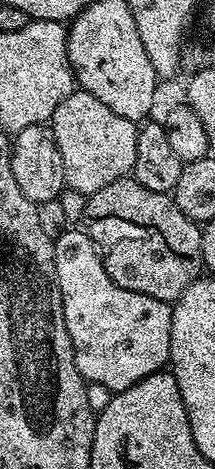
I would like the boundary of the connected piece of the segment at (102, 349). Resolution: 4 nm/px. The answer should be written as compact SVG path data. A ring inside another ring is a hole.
M84 230L59 234L54 240L54 261L64 326L74 347L74 361L87 384L108 386L111 394L123 392L167 367L174 313L167 301L116 286L104 266L98 245Z

